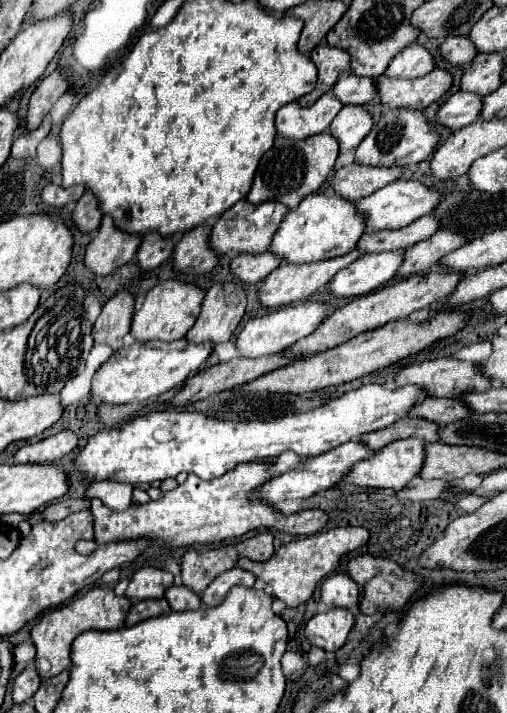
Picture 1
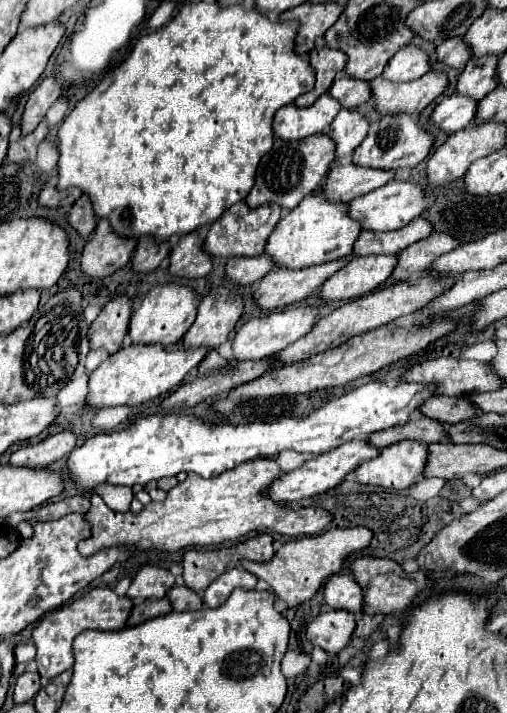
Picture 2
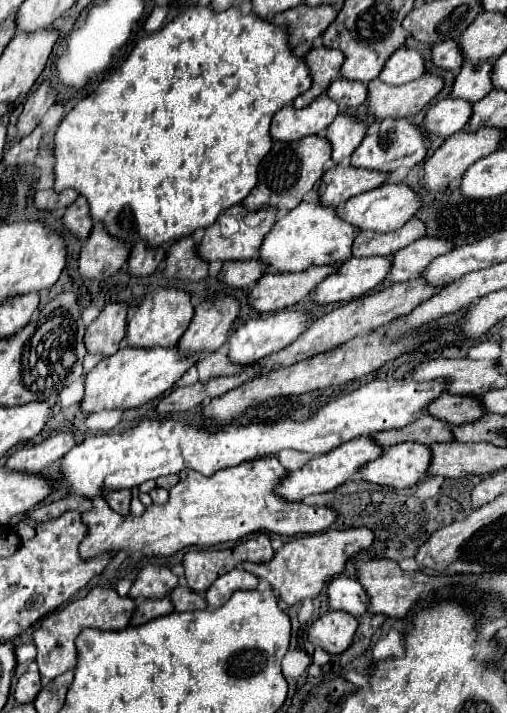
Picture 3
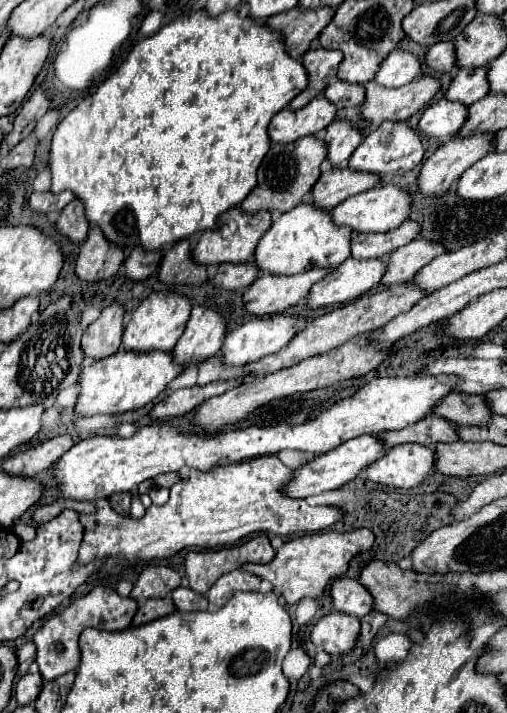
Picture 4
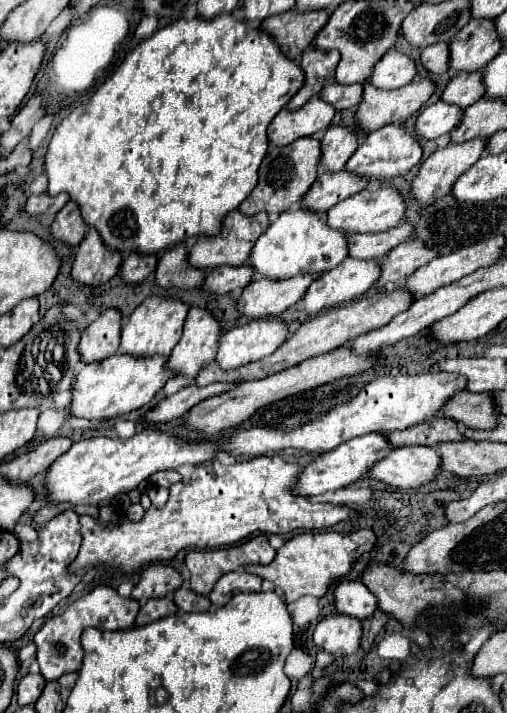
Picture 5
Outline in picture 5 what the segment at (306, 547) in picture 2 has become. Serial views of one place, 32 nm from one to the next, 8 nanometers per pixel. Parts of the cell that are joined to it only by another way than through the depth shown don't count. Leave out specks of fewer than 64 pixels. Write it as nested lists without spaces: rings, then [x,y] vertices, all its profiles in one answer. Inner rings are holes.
[[[332,530],[304,532],[304,534],[292,536],[284,546],[280,546],[276,558],[268,566],[248,564],[244,566],[244,570],[274,582],[276,588],[282,590],[286,602],[296,602],[300,596],[306,596],[306,594],[322,598],[334,582],[342,580],[350,572],[352,564],[364,552],[370,552],[374,548],[374,544],[376,544],[376,534],[372,530],[356,530],[352,534],[338,534]]]

